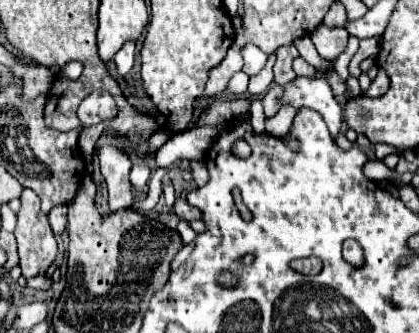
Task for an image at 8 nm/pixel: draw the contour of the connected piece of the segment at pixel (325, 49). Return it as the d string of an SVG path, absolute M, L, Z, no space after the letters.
M323 22L317 24L315 32L309 34L319 56L327 60L327 56L331 60L335 60L343 50L345 50L345 30L343 28L327 28Z

